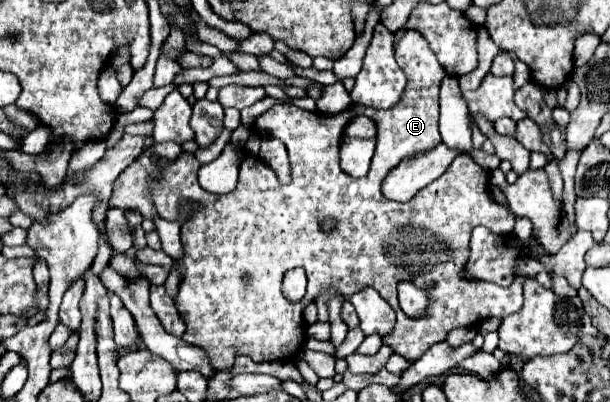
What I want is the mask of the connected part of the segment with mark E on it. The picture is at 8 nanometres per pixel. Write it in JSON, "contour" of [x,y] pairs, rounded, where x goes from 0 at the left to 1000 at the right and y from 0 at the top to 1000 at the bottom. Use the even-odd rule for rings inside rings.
{"contour":[[[667,75],[661,100],[651,109],[648,149],[667,184],[667,214],[651,264],[638,274],[598,269],[598,289],[618,308],[618,368],[608,403],[608,423],[598,443],[579,443],[566,433],[556,413],[559,333],[582,289],[595,284],[595,264],[579,259],[559,284],[533,289],[523,279],[493,274],[480,259],[451,259],[444,274],[438,274],[421,294],[418,328],[444,333],[470,363],[480,423],[480,443],[474,458],[457,458],[451,428],[444,428],[438,408],[418,398],[415,388],[402,388],[392,418],[389,468],[366,488],[339,483],[323,453],[323,428],[330,408],[316,383],[307,378],[297,378],[293,393],[267,423],[264,453],[248,458],[257,527],[270,547],[293,547],[300,502],[323,507],[323,522],[313,532],[313,542],[297,552],[297,602],[303,617],[303,637],[293,647],[293,657],[297,672],[303,667],[303,687],[300,706],[293,711],[287,756],[300,806],[307,811],[297,846],[333,866],[352,920],[359,925],[382,920],[382,896],[389,876],[379,876],[379,861],[389,866],[392,881],[402,881],[418,900],[480,896],[484,881],[500,856],[503,806],[497,796],[497,766],[507,751],[513,751],[520,726],[533,711],[549,711],[556,716],[559,731],[579,731],[585,721],[611,711],[625,731],[625,741],[634,746],[641,766],[651,776],[648,821],[628,836],[628,856],[638,861],[648,881],[661,886],[664,896],[684,896],[700,866],[707,866],[716,851],[726,851],[733,826],[743,816],[779,811],[805,786],[828,791],[854,766],[854,706],[857,706],[854,692],[844,692],[844,701],[834,716],[821,716],[805,701],[766,701],[756,687],[759,662],[769,642],[769,587],[779,562],[795,562],[805,577],[841,577],[844,557],[844,537],[838,537],[831,517],[825,517],[805,493],[802,428],[792,423],[772,388],[749,388],[746,403],[730,423],[730,433],[713,453],[707,453],[703,463],[697,463],[690,478],[684,478],[674,493],[674,502],[654,507],[628,488],[625,458],[634,428],[648,418],[648,408],[657,408],[661,393],[667,388],[700,378],[723,353],[716,299],[720,299],[720,209],[730,194],[726,164],[716,154],[700,100],[680,75]],[[530,542],[552,547],[552,562],[539,582],[526,577],[523,567]],[[484,662],[497,662],[503,672],[503,697],[507,697],[503,731],[490,751],[470,746],[461,721],[467,677]],[[654,697],[674,697],[687,716],[703,721],[707,756],[693,791],[674,796],[664,791],[664,781],[657,776],[651,751]]]}

